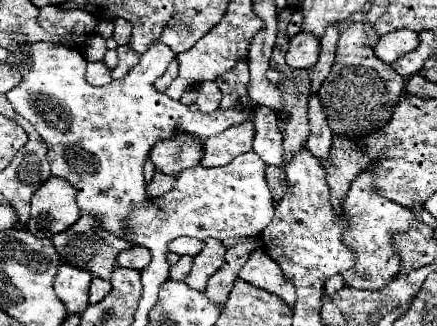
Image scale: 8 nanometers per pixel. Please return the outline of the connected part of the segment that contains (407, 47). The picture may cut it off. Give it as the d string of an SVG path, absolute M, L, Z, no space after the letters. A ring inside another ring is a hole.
M395 30L379 38L375 46L375 56L385 64L393 64L397 58L415 50L419 44L419 36L411 30Z

